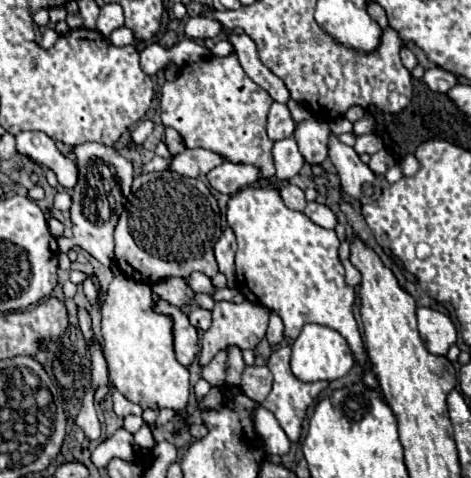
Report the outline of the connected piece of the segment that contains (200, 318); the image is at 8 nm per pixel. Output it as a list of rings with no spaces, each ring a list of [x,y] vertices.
[[[193,308],[187,312],[187,318],[189,322],[199,328],[199,330],[207,330],[211,326],[211,312],[209,310],[203,310],[203,308]]]

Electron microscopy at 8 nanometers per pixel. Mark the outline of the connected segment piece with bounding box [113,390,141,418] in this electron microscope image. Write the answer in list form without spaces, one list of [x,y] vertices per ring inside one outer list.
[[[113,390],[113,410],[115,410],[115,414],[117,416],[121,416],[121,418],[125,418],[127,414],[135,414],[135,416],[141,416],[141,406],[137,406],[137,404],[131,404],[125,396],[121,396],[117,390]]]

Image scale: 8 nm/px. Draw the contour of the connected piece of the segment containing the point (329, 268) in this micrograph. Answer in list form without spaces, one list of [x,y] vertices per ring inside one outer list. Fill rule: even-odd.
[[[249,186],[241,192],[233,194],[227,208],[227,222],[233,228],[237,236],[237,252],[235,252],[235,266],[237,266],[237,290],[251,302],[263,304],[273,312],[279,312],[283,316],[285,324],[285,336],[297,338],[305,324],[321,324],[327,328],[337,330],[349,344],[357,364],[363,368],[363,384],[375,392],[381,392],[379,380],[373,374],[369,356],[365,352],[355,316],[353,316],[353,302],[355,302],[355,290],[345,284],[345,270],[339,262],[337,250],[339,240],[333,230],[325,230],[317,224],[313,224],[303,212],[289,210],[277,190],[267,190],[263,186]]]

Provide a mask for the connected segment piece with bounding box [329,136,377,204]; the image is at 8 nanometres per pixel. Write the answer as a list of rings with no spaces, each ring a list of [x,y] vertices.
[[[335,136],[329,138],[329,158],[339,172],[343,192],[361,204],[369,204],[371,198],[363,198],[363,184],[371,182],[377,186],[377,176],[371,172],[371,168],[361,162],[351,146],[341,144]]]

